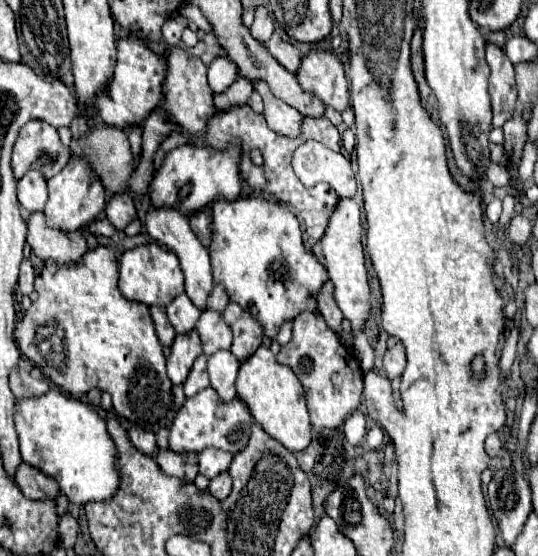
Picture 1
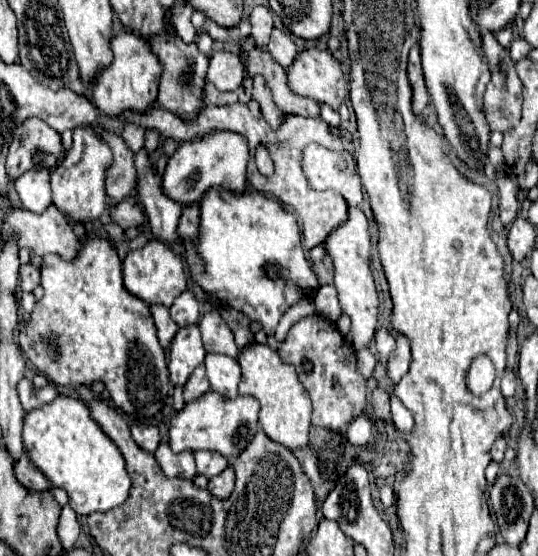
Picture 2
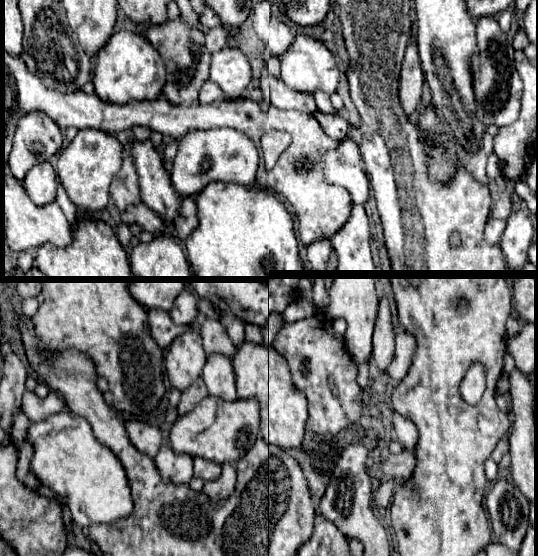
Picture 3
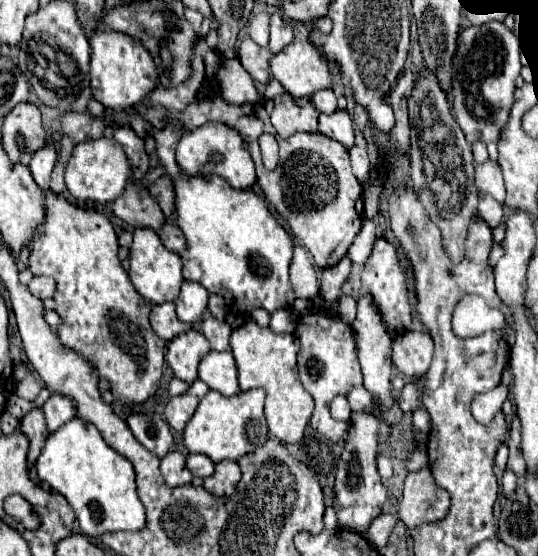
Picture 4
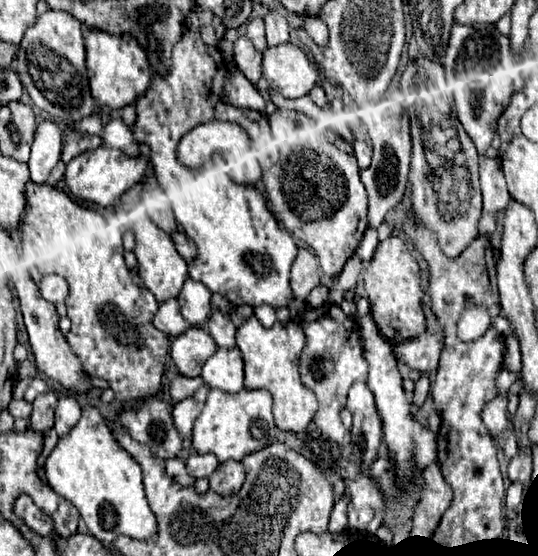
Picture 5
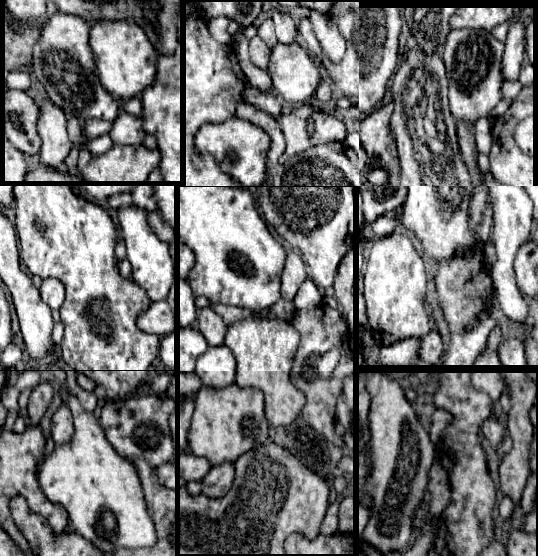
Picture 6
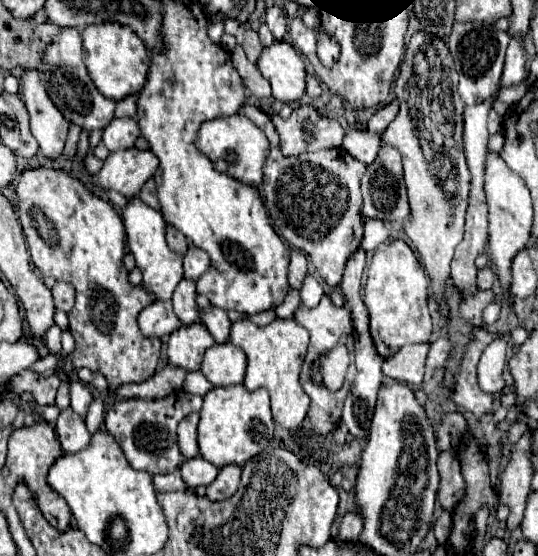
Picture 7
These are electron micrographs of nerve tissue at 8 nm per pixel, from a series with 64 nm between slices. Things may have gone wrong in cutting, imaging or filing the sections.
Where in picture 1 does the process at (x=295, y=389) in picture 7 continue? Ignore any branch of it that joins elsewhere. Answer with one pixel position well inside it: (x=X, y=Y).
(x=273, y=393)

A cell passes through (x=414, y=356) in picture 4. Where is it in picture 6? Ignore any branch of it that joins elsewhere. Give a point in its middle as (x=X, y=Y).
(x=432, y=345)

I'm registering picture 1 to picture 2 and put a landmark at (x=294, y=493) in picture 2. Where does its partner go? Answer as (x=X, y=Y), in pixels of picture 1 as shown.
(x=294, y=493)

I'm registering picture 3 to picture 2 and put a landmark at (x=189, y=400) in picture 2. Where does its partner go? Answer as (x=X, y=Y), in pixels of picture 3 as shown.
(x=187, y=404)

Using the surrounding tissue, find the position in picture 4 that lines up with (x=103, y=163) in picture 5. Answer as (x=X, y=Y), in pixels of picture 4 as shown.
(x=107, y=162)

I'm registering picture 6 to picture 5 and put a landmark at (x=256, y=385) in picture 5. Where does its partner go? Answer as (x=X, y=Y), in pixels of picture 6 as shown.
(x=246, y=384)

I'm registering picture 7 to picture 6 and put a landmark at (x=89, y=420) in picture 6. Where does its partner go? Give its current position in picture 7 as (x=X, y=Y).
(x=94, y=420)

